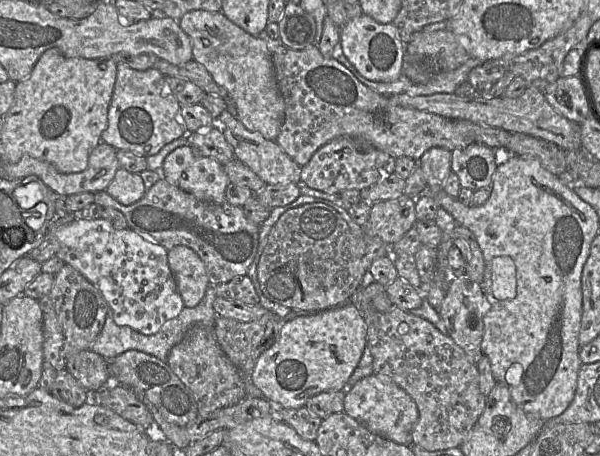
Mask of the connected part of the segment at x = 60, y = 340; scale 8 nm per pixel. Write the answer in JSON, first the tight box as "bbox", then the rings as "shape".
{"bbox":[39,264,109,372],"shape":[[[65,264],[56,274],[50,292],[39,300],[43,313],[43,355],[58,372],[66,368],[67,359],[91,346],[103,329],[109,305],[100,290],[82,274]]]}

